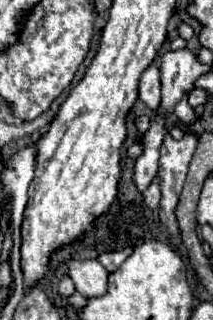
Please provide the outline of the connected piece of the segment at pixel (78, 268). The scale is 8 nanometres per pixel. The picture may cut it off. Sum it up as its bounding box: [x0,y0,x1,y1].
[67,259,107,297]

